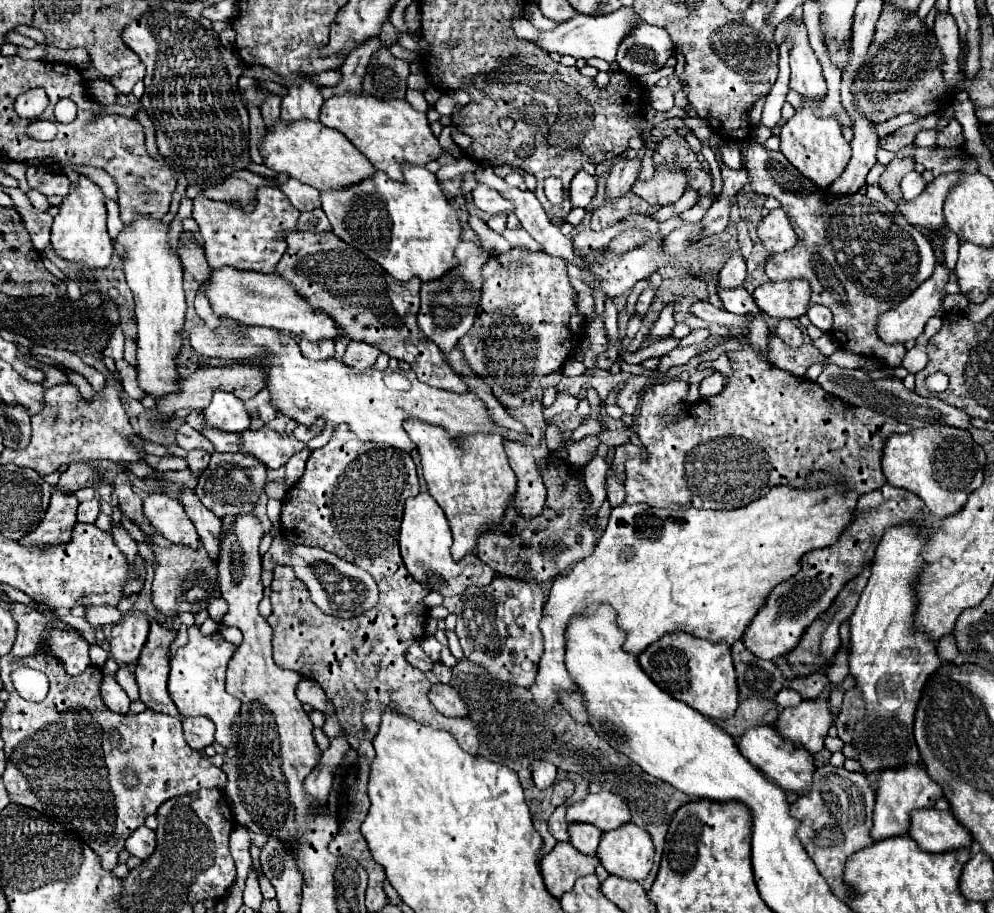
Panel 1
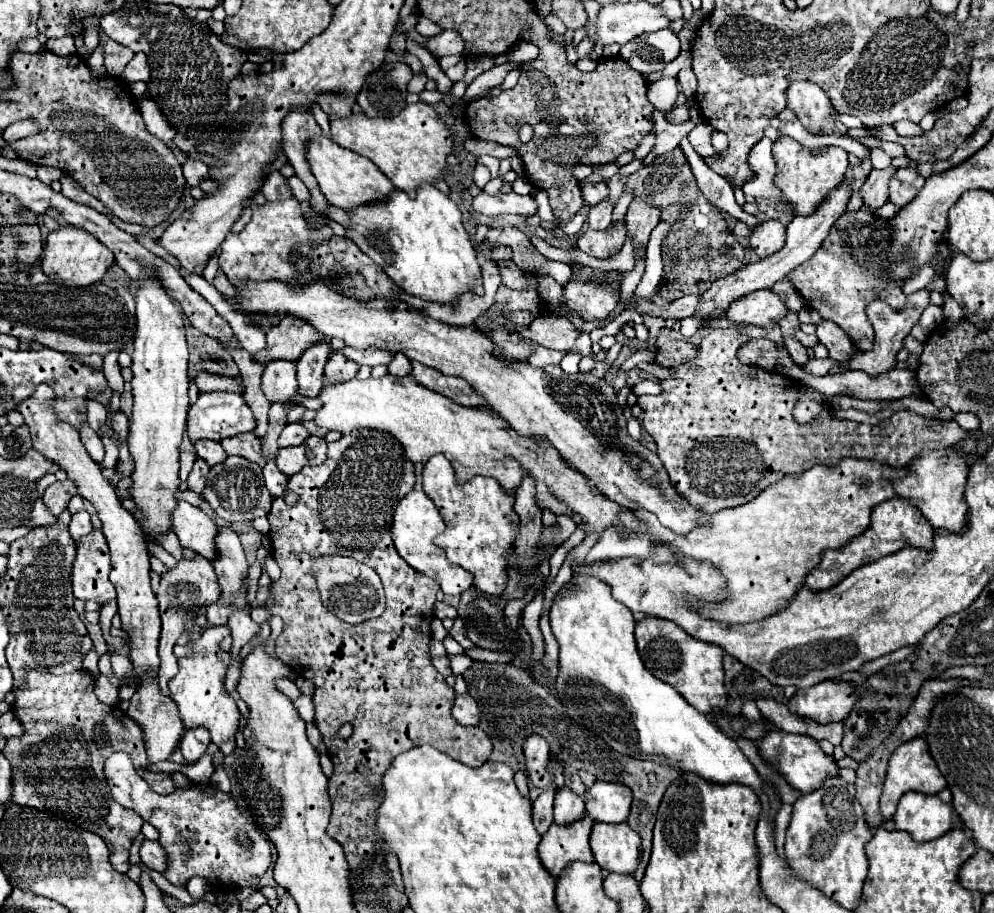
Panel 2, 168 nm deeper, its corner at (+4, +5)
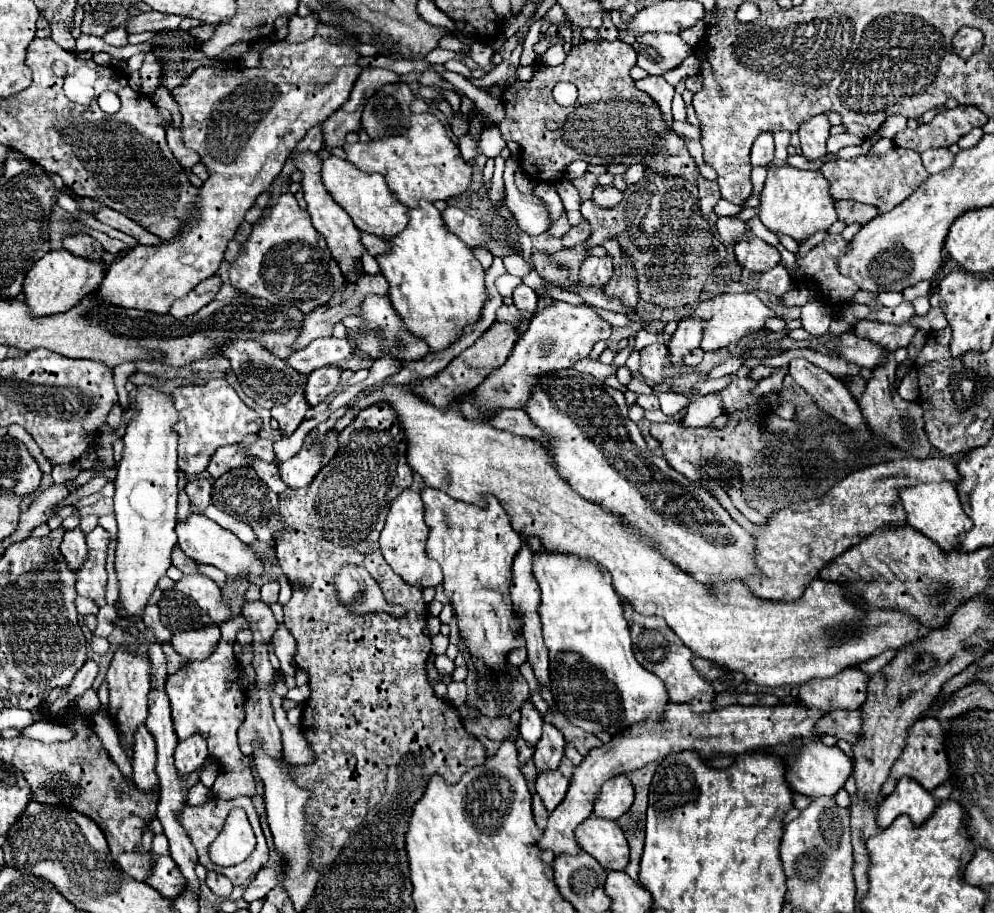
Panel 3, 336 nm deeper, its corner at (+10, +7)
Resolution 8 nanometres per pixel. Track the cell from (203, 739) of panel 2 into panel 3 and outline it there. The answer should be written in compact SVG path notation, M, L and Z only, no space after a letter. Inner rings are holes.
M192 735L178 743L174 751L174 765L180 773L190 773L196 767L200 767L206 757L208 757L206 741L200 735Z

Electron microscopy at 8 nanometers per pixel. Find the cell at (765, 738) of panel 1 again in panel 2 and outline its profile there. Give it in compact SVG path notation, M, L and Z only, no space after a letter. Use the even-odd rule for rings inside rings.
M770 731L766 737L760 739L758 745L760 755L772 765L776 767L776 771L798 791L808 793L808 791L816 791L816 787L820 787L820 783L832 775L838 775L838 765L834 761L832 755L824 753L822 747L818 745L816 739L808 737L808 735L792 735L786 731Z

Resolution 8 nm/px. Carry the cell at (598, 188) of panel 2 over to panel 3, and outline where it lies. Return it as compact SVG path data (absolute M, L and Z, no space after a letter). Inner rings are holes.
M596 187L592 193L592 199L600 205L600 207L614 207L618 205L618 201L622 199L622 191L618 191L616 187Z

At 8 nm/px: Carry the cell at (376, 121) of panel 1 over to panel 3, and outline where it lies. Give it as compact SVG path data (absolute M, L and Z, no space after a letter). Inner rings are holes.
M412 113L406 133L370 139L370 143L344 143L346 157L366 173L384 175L388 187L406 207L418 205L420 199L438 201L464 193L472 181L472 165L460 155L460 149L448 137L446 127L432 113Z

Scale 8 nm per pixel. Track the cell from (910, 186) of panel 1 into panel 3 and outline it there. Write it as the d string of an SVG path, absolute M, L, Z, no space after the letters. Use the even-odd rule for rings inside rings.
M930 149L922 153L922 163L928 173L938 173L950 167L952 159L954 159L954 153L950 153L948 149Z

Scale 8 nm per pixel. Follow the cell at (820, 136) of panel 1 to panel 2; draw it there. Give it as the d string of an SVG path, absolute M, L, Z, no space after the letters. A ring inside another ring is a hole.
M784 137L776 141L772 147L772 155L776 161L776 185L784 195L784 205L792 209L794 215L810 215L820 205L820 199L828 197L828 191L840 187L846 167L848 167L848 153L840 147L826 147L824 153L812 155L810 149L804 149L798 141Z

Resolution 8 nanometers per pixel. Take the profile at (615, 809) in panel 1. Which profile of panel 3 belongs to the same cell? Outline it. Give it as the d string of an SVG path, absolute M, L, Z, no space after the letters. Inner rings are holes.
M616 775L608 779L594 801L594 815L602 819L618 819L622 817L634 803L634 789L626 775Z

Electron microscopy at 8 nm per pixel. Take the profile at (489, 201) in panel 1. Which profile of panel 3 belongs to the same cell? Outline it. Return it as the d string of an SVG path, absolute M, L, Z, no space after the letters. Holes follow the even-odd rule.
M511 157L505 160L505 170L503 180L505 185L506 207L518 221L520 229L524 229L528 235L540 235L550 229L550 219L548 219L548 209L546 205L534 197L534 195L524 195L516 189L514 185L514 174L519 168L519 163Z

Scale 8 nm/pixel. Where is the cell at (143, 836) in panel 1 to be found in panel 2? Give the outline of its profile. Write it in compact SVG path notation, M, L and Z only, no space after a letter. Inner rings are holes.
M146 839L140 847L140 857L148 869L154 869L158 873L164 873L164 867L168 867L168 855L164 855L164 849L158 841Z

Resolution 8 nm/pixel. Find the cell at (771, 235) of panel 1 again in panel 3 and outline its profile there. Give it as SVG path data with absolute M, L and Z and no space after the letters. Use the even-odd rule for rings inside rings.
M758 237L740 239L734 245L734 255L738 265L750 269L752 273L764 273L780 263L780 251Z

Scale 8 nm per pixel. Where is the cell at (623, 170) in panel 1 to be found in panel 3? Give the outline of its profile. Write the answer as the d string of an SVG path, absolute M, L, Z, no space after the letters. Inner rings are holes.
M582 219L578 225L574 225L564 237L562 237L562 245L564 247L572 247L572 245L578 245L578 243L582 243L582 241L586 241L588 237L590 237L590 233L592 233L592 227L590 227L590 223L586 221L586 219Z

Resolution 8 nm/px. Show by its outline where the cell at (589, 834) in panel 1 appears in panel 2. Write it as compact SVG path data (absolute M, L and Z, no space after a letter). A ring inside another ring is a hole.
M568 787L556 789L556 799L554 799L554 823L558 825L568 825L584 815L584 801L580 795L570 791Z

